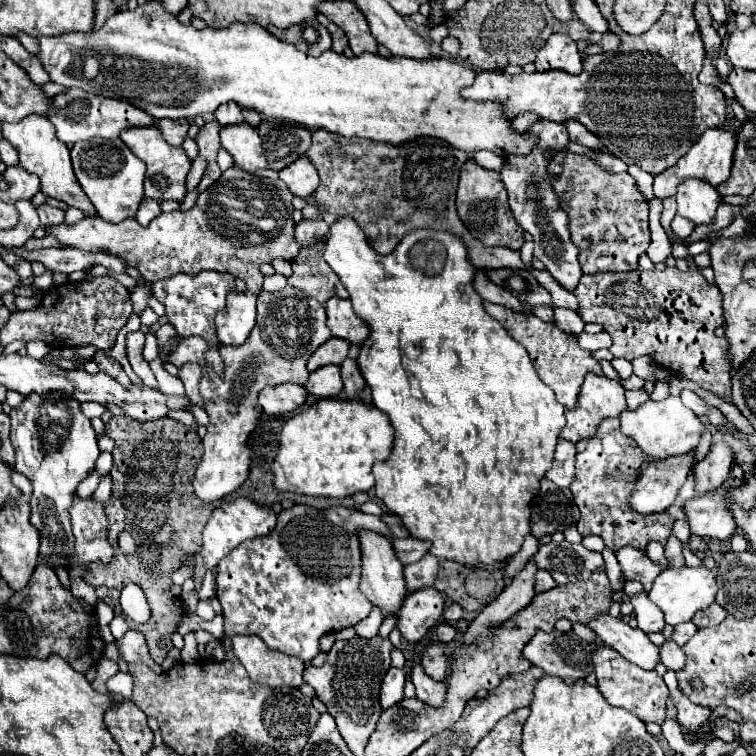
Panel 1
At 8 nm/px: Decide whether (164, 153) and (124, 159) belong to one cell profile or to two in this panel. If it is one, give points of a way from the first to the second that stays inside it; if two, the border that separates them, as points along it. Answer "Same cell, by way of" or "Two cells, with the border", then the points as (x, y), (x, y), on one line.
Two cells, with the border (120, 137), (124, 144), (130, 148), (132, 154), (142, 160), (147, 166), (144, 180), (145, 197)

